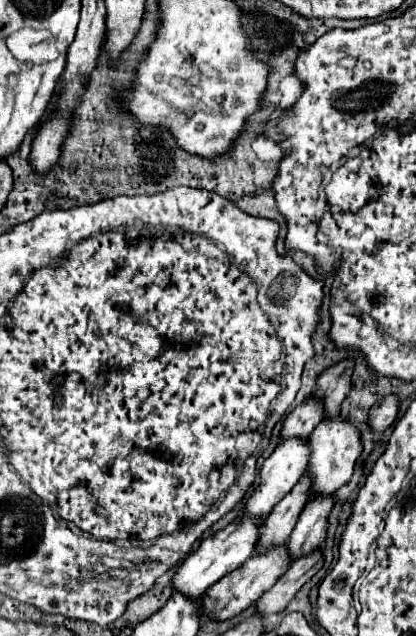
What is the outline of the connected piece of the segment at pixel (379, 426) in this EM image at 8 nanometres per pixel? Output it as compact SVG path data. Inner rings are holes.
M387 394L387 398L375 402L375 406L369 410L369 426L377 434L385 432L397 418L399 412L399 398L395 394Z

